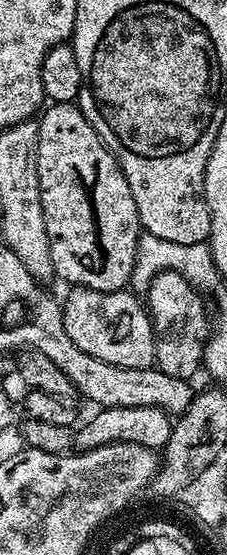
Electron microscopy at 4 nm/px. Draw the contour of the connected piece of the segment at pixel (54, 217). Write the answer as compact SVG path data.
M56 102L48 105L42 111L38 124L39 191L55 274L71 282L67 284L72 287L84 286L101 292L124 289L130 283L131 273L135 267L141 227L137 204L133 200L129 180L125 180L118 158L112 156L111 151L97 136L97 132L79 110L78 105L70 102Z

